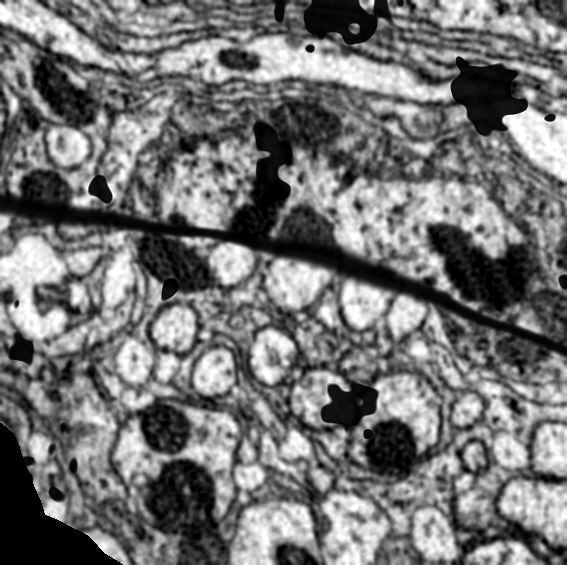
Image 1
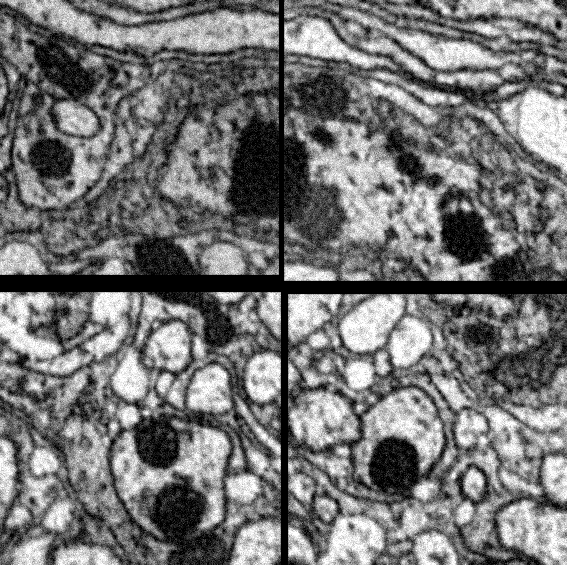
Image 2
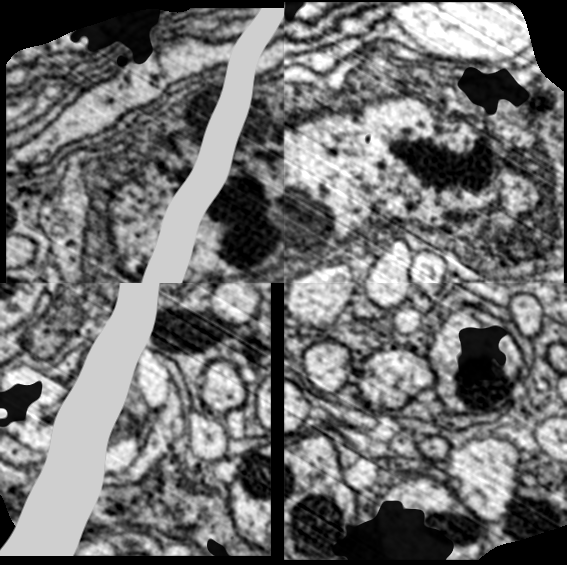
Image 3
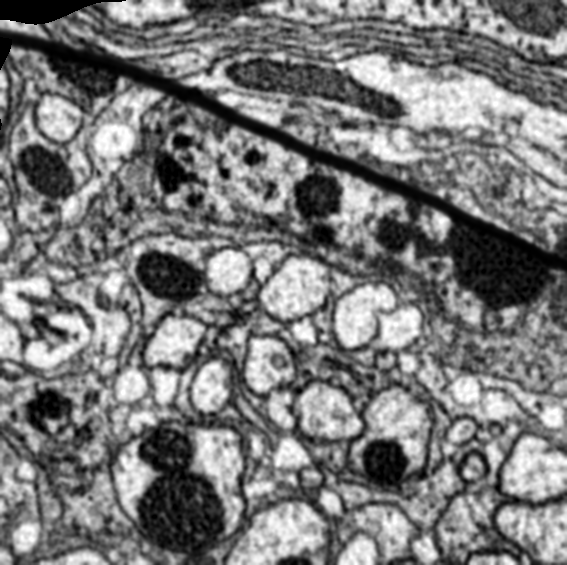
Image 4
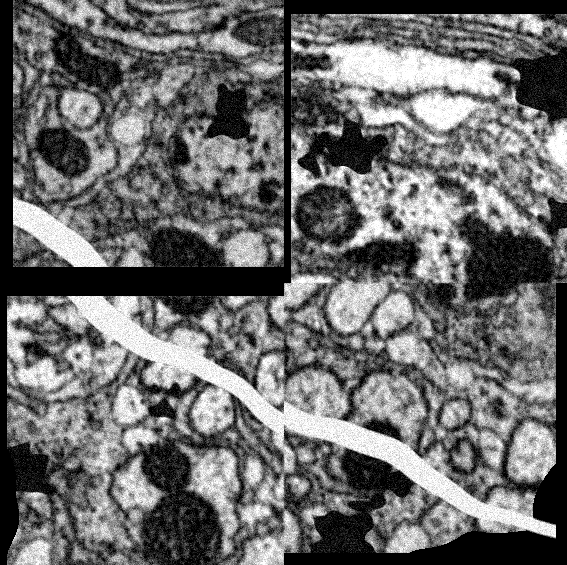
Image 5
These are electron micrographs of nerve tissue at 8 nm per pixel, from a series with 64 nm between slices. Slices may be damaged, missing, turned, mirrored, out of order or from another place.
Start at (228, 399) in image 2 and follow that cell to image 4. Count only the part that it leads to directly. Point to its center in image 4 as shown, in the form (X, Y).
(210, 389)

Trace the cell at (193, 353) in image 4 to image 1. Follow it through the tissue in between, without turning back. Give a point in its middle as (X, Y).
(176, 329)

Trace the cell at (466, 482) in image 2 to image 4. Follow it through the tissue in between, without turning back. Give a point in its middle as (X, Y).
(474, 468)

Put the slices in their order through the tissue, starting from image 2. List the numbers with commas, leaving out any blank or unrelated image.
2, 3, 1, 5, 4

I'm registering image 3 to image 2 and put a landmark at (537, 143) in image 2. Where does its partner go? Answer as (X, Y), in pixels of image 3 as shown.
(447, 46)

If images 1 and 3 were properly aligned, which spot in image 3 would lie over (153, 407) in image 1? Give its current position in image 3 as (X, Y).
(246, 468)

